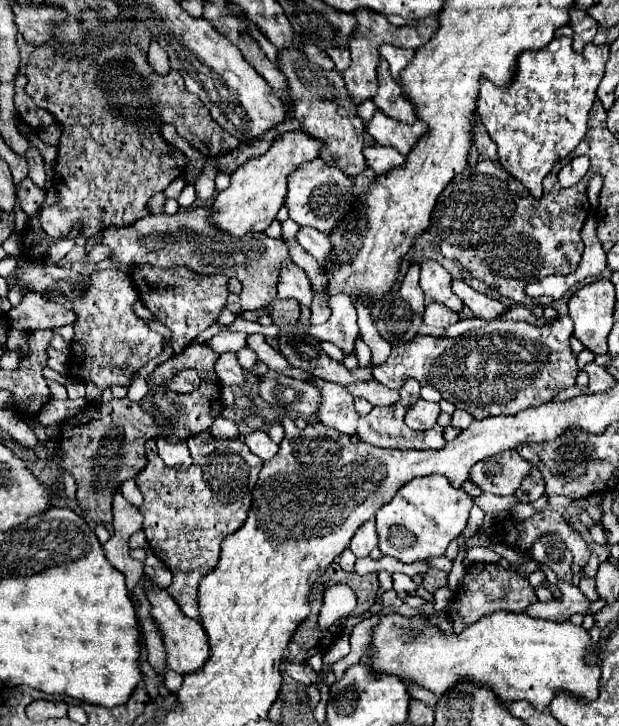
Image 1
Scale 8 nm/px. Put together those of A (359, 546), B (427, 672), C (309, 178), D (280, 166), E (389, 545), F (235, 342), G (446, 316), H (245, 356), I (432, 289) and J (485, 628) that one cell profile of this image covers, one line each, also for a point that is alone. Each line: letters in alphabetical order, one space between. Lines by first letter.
A
B J
C
D
E
F
G
H
I

